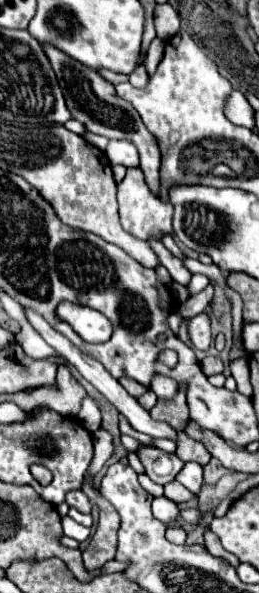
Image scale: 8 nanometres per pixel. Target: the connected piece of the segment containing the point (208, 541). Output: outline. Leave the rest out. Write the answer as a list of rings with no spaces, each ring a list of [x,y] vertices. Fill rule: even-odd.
[[[207,529],[204,533],[205,545],[207,550],[214,557],[224,557],[224,559],[235,559],[235,568],[240,565],[239,559],[232,553],[229,553],[225,549],[220,547],[220,540],[216,534],[212,534],[213,532],[210,529]]]

